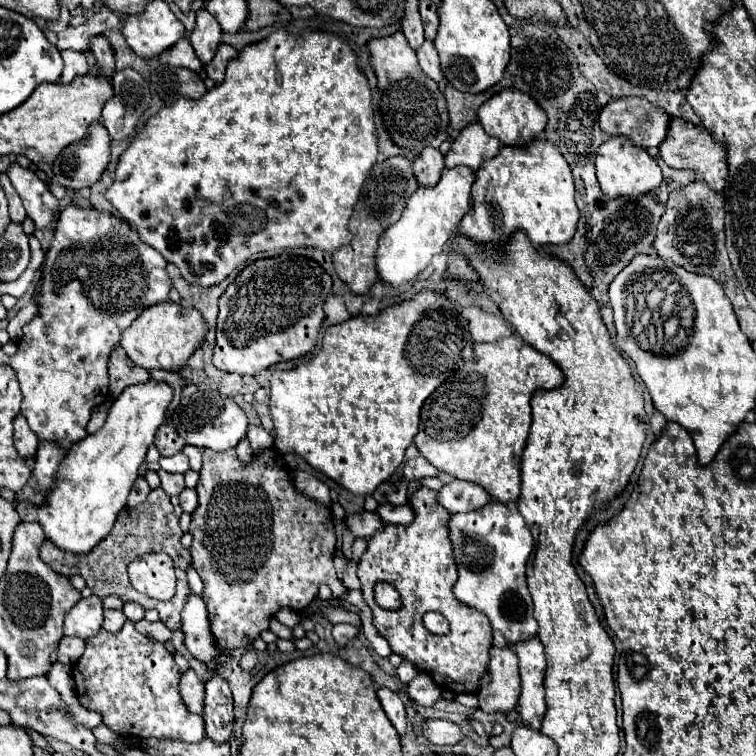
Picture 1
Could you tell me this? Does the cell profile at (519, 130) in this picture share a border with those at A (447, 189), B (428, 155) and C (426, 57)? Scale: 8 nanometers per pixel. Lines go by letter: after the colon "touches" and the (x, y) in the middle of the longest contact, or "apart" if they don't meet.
A: apart
B: apart
C: apart

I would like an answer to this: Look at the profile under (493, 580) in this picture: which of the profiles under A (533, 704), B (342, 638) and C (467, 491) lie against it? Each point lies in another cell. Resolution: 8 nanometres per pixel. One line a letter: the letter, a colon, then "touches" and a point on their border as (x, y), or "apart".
A: touches (525, 639)
B: apart
C: touches (473, 509)

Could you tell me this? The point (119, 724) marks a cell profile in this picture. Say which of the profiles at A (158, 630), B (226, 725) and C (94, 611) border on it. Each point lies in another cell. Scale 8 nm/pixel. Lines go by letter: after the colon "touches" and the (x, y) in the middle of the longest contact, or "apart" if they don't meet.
A: touches (146, 635)
B: touches (204, 726)
C: touches (94, 635)

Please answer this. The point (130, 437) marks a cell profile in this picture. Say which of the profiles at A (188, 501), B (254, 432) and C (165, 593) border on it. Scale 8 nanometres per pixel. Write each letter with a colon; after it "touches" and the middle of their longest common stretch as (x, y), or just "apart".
A: apart
B: apart
C: apart

